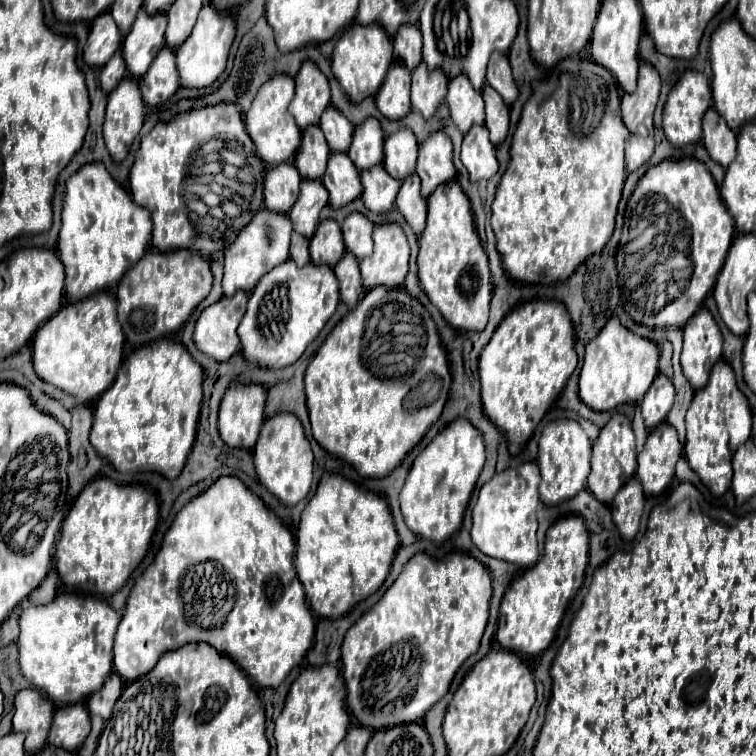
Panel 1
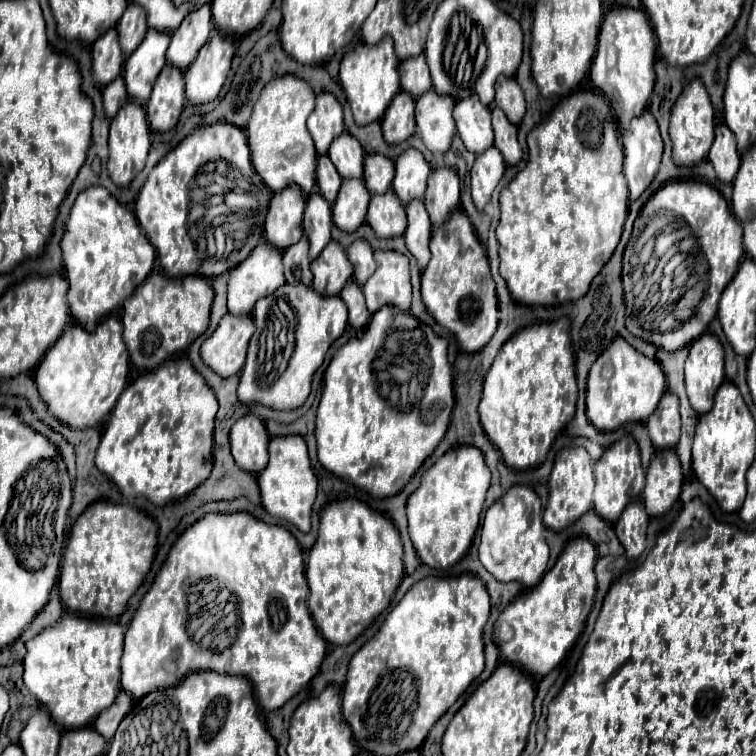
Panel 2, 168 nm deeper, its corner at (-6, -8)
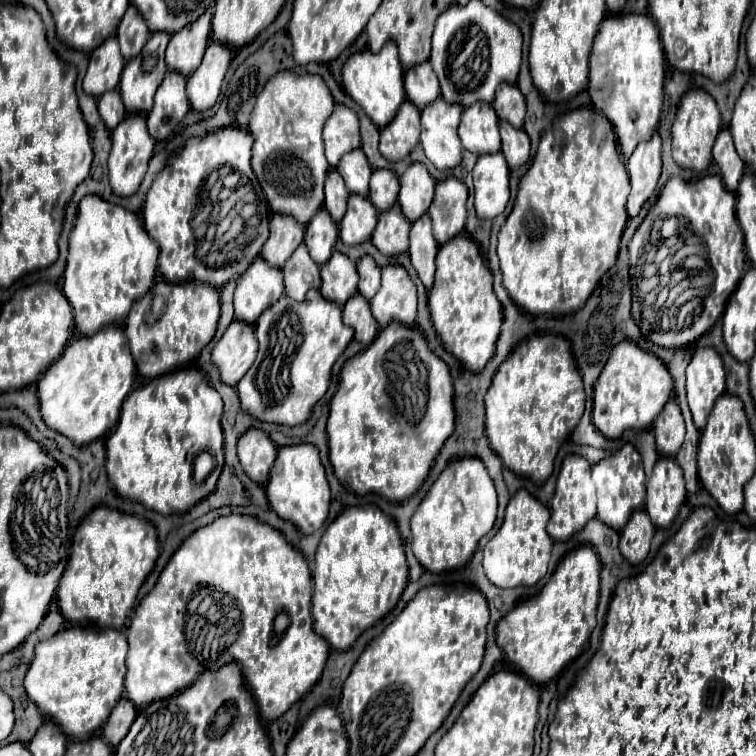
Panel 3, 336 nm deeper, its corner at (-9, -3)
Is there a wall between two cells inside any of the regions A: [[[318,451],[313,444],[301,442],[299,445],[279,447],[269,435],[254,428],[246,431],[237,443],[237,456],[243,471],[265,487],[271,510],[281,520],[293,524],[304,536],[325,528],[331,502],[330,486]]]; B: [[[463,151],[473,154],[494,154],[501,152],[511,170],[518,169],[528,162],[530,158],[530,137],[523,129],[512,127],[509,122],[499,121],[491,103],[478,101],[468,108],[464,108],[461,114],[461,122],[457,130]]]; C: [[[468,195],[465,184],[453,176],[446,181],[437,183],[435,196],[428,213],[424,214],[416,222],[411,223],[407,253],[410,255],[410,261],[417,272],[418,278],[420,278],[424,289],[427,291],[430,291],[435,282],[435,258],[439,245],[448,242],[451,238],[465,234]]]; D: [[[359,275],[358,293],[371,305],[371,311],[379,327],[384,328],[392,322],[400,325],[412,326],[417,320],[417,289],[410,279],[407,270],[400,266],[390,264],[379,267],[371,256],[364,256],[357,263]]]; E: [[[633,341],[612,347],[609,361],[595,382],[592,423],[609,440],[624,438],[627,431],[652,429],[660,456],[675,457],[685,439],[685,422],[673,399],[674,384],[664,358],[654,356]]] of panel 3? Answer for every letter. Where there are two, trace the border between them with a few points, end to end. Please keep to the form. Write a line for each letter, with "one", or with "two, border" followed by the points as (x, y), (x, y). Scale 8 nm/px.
A: two, border (279, 447), (271, 465), (265, 487)
B: two, border (499, 121), (498, 133), (501, 151)
C: two, border (427, 213), (431, 222), (432, 235), (439, 244)
D: two, border (381, 267), (380, 284), (370, 302)
E: two, border (672, 399), (670, 398), (662, 406), (651, 428)

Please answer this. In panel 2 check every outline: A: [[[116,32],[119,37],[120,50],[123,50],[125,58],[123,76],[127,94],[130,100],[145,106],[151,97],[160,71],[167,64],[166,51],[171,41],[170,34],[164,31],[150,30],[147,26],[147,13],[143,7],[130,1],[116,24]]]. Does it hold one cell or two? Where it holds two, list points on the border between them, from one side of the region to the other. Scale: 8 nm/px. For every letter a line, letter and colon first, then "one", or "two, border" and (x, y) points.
A: two, border (149, 29), (138, 44), (125, 59)

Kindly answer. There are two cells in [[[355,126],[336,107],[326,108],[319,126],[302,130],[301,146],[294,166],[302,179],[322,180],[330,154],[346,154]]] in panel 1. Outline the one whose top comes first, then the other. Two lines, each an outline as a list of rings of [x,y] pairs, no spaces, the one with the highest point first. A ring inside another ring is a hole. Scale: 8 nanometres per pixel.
[[[336,107],[326,108],[319,126],[329,147],[330,154],[346,154],[353,139],[355,126]]]
[[[309,126],[302,130],[301,146],[294,159],[294,166],[302,179],[322,180],[330,157],[321,128]]]

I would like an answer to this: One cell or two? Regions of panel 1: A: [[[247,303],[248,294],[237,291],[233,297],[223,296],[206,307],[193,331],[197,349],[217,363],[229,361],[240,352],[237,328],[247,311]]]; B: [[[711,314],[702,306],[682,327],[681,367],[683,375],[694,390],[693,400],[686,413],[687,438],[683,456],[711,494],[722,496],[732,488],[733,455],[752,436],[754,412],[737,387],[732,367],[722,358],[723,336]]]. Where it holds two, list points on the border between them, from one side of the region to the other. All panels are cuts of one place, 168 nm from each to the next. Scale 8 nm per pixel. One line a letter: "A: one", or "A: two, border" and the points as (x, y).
A: one
B: two, border (721, 357), (712, 367), (706, 384), (694, 391)

